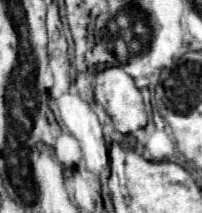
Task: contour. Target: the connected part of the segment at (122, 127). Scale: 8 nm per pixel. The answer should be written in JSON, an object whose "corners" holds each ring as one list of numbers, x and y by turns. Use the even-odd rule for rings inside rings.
{"corners":[[121,67,101,71,93,81,93,91,119,133,133,133,147,125,141,91]]}

